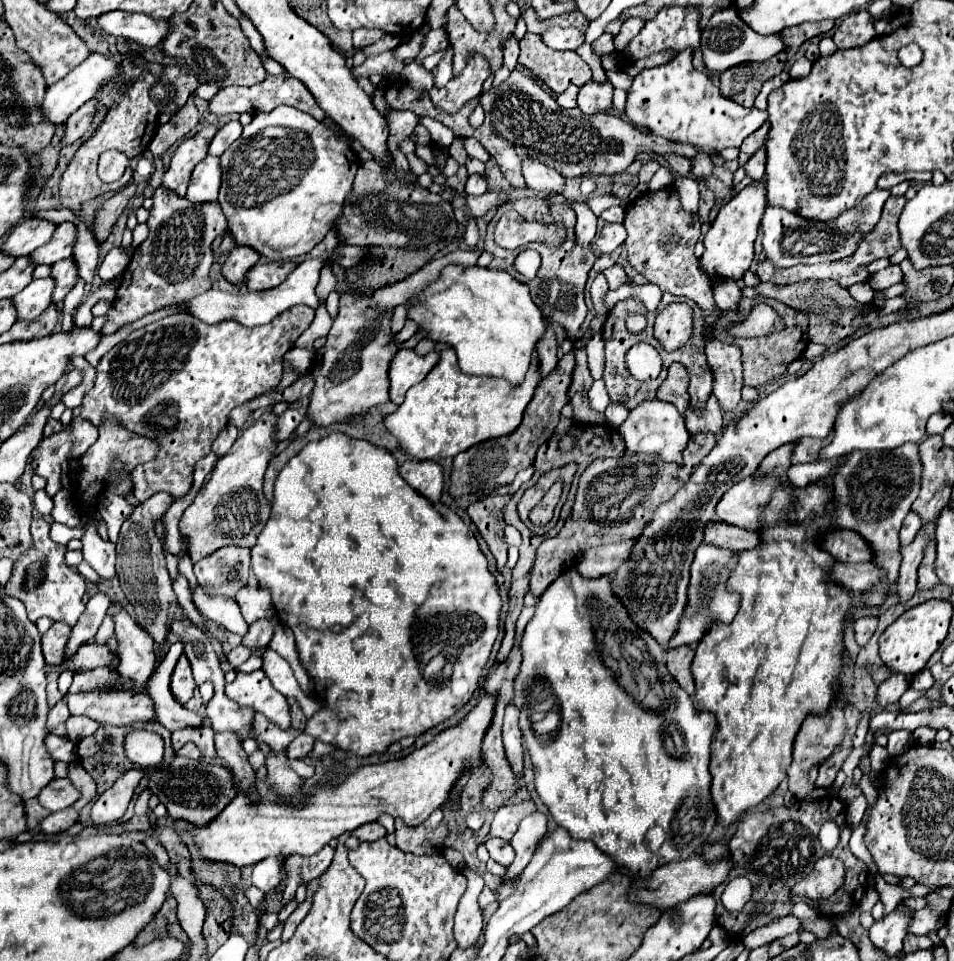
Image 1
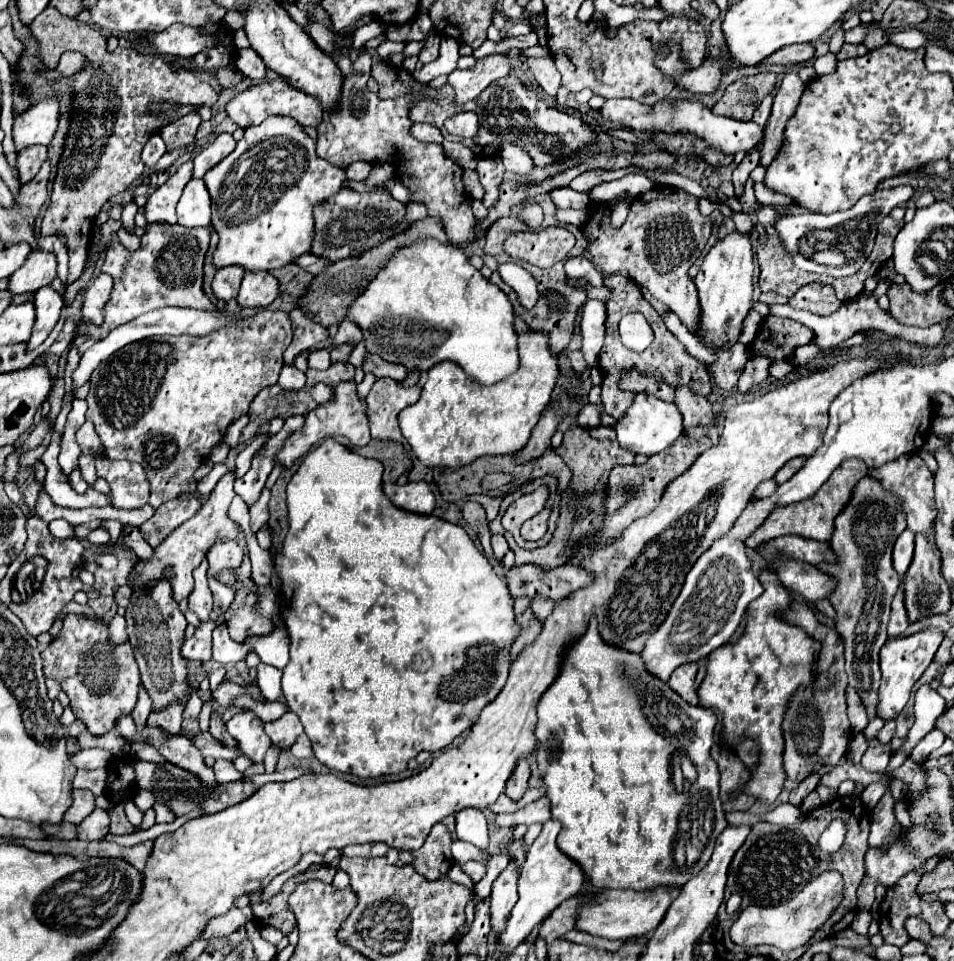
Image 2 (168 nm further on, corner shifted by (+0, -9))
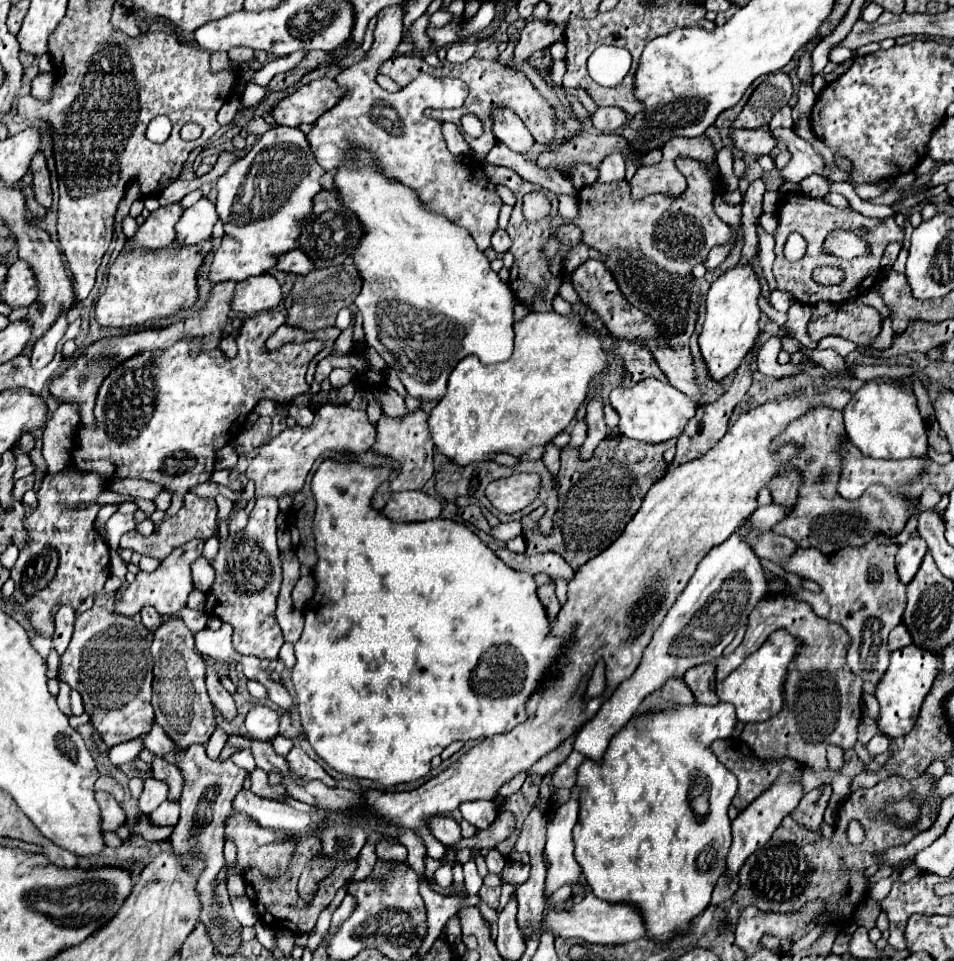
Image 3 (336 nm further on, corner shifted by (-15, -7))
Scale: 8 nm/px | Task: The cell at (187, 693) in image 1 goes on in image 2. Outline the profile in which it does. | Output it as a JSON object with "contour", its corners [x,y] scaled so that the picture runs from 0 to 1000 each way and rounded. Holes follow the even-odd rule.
{"contour":[[[186,730],[186,733],[179,733],[171,739],[165,739],[165,741],[158,741],[156,743],[156,749],[160,751],[160,755],[169,755],[173,762],[179,762],[179,764],[188,764],[190,760],[190,743],[192,743],[192,733]]]}

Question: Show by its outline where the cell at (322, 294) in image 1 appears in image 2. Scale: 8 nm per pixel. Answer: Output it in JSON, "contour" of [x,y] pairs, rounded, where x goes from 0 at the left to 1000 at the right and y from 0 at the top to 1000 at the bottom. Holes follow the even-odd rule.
{"contour":[[[316,318],[307,320],[303,325],[303,329],[307,333],[307,356],[299,364],[299,377],[307,379],[307,373],[316,364],[320,364],[320,362],[324,362],[324,360],[328,360],[332,356],[343,354],[345,343],[341,339],[336,339],[332,333],[328,333],[324,327],[320,327],[320,323],[316,323]]]}

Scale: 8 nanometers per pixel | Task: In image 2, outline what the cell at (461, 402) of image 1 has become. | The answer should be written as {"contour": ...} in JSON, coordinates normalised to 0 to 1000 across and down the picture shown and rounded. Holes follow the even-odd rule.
{"contour":[[[557,345],[555,350],[544,350],[544,370],[546,370],[544,385],[534,393],[515,402],[498,400],[494,393],[487,391],[483,381],[479,381],[477,377],[460,377],[450,385],[448,398],[441,406],[439,416],[422,425],[418,431],[420,452],[429,460],[429,464],[433,466],[433,472],[439,477],[441,483],[452,487],[469,485],[479,489],[508,472],[536,472],[550,466],[557,454],[557,447],[561,445],[567,433],[567,427],[578,416],[578,408],[586,389],[586,377],[584,377],[584,370],[578,368],[571,348],[565,348],[565,345]]]}

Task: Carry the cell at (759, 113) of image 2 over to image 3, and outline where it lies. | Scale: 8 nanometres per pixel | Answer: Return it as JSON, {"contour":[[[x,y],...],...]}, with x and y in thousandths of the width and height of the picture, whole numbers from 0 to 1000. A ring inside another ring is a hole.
{"contour":[[[822,110],[820,114],[816,114],[811,119],[811,123],[805,129],[807,133],[832,133],[832,125],[830,125],[830,112]]]}

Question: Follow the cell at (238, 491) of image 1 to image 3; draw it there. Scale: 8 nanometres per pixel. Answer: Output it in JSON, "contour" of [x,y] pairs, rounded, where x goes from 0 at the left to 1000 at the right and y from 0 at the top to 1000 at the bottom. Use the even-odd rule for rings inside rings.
{"contour":[[[201,562],[189,570],[184,570],[176,581],[170,583],[170,587],[161,595],[145,595],[140,606],[134,608],[134,612],[122,620],[119,624],[119,637],[128,641],[140,641],[151,631],[164,633],[166,639],[182,639],[189,637],[195,631],[195,622],[201,616],[201,599],[199,599],[199,587],[212,579],[212,562]]]}

